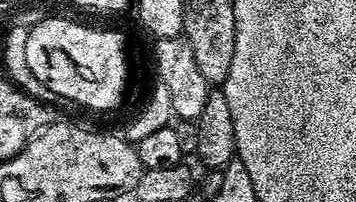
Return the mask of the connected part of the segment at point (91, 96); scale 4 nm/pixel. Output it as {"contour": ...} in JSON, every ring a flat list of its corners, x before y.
{"contour":[[44,17,33,29,27,30,24,39,24,54,26,55,26,67,34,73,34,79,48,88,49,94,54,98,65,97,68,101,73,101,76,105,85,105,88,109,112,109,124,97,124,92,128,89,128,45,124,42,124,37,116,29,95,29,92,25,83,25,80,21,71,21,68,17]]}

